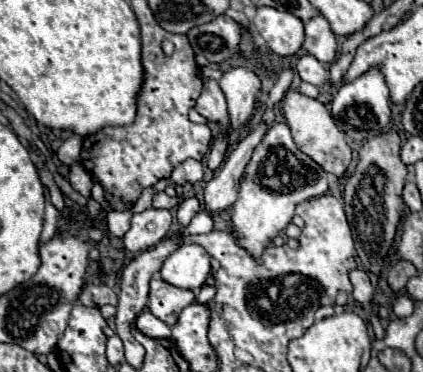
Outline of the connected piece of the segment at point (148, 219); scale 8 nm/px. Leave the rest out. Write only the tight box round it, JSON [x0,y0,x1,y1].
[124,209,172,253]

